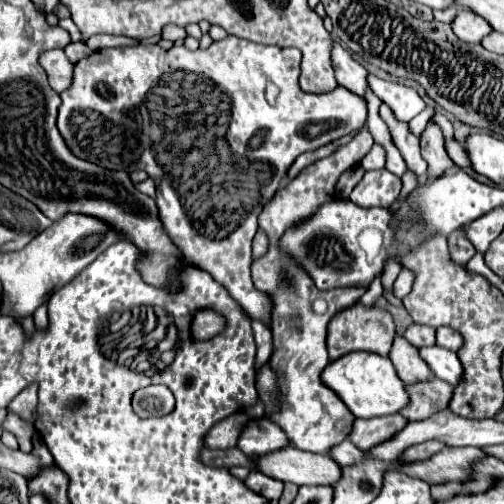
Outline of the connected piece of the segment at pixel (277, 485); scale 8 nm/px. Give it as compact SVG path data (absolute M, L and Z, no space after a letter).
M250 471L250 475L246 477L246 485L252 487L252 491L264 495L266 499L280 499L284 483L278 479L270 479L260 471Z

